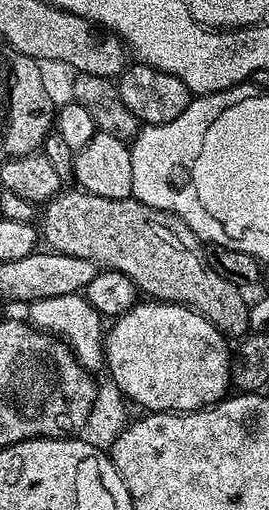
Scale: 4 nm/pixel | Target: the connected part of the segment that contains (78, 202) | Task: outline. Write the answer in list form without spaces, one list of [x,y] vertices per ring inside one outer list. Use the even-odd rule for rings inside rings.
[[[82,188],[74,189],[59,192],[44,203],[40,211],[39,234],[48,249],[67,256],[83,256],[83,260],[96,262],[98,267],[123,272],[137,285],[142,295],[159,302],[173,302],[177,306],[187,306],[200,317],[206,318],[210,327],[217,329],[218,326],[223,333],[230,334],[233,340],[250,333],[250,303],[245,302],[244,296],[241,295],[244,294],[242,287],[231,284],[231,280],[224,278],[213,267],[201,239],[195,232],[191,232],[191,228],[187,228],[182,218],[166,210],[151,208],[132,196],[109,199],[107,196],[89,194]]]

